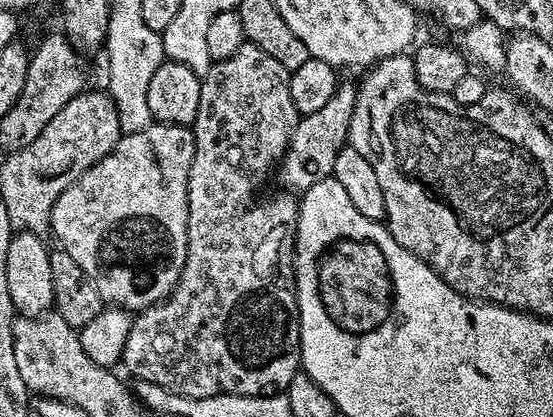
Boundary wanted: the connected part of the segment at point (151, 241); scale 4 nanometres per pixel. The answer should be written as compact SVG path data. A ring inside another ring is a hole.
M152 123L136 133L125 133L119 138L119 142L105 155L103 161L97 162L89 171L82 173L76 181L61 195L57 195L57 203L53 203L51 212L50 232L55 233L58 244L65 251L69 251L69 256L77 262L93 279L97 291L101 291L101 299L108 306L118 306L120 309L128 311L142 311L150 305L158 305L159 302L167 300L172 291L177 287L181 279L181 271L185 267L185 255L187 254L187 224L189 223L189 203L187 202L187 188L189 187L189 167L193 163L193 151L195 150L195 135L188 126L185 125L164 125L162 123Z

